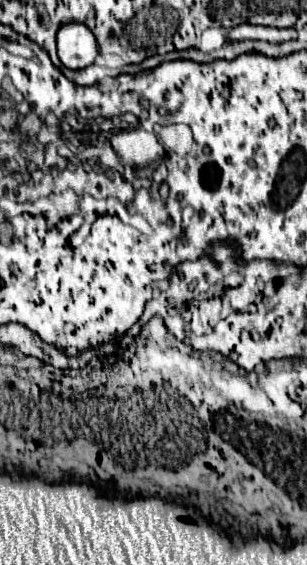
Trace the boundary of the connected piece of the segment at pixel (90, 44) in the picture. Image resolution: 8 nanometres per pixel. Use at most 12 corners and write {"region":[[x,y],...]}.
{"region":[[80,22],[62,24],[58,58],[80,70],[94,62],[98,44]]}

